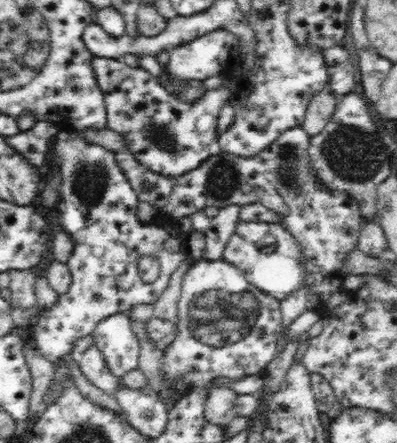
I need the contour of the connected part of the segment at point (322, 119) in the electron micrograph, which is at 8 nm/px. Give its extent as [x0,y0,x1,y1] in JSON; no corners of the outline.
[301,89,340,136]

